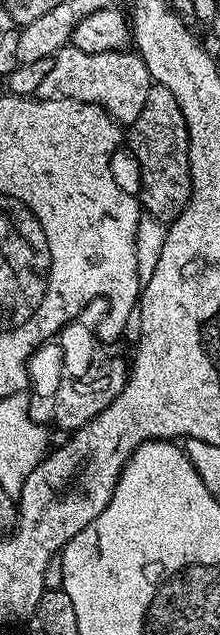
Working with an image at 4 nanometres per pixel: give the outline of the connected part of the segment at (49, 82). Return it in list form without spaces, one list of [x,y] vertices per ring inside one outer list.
[[[70,43],[54,53],[52,59],[50,73],[37,88],[36,96],[40,100],[75,99],[95,103],[100,109],[106,109],[122,127],[131,126],[139,119],[139,111],[143,111],[143,103],[147,103],[151,78],[147,63],[143,63],[136,51],[88,53]]]

